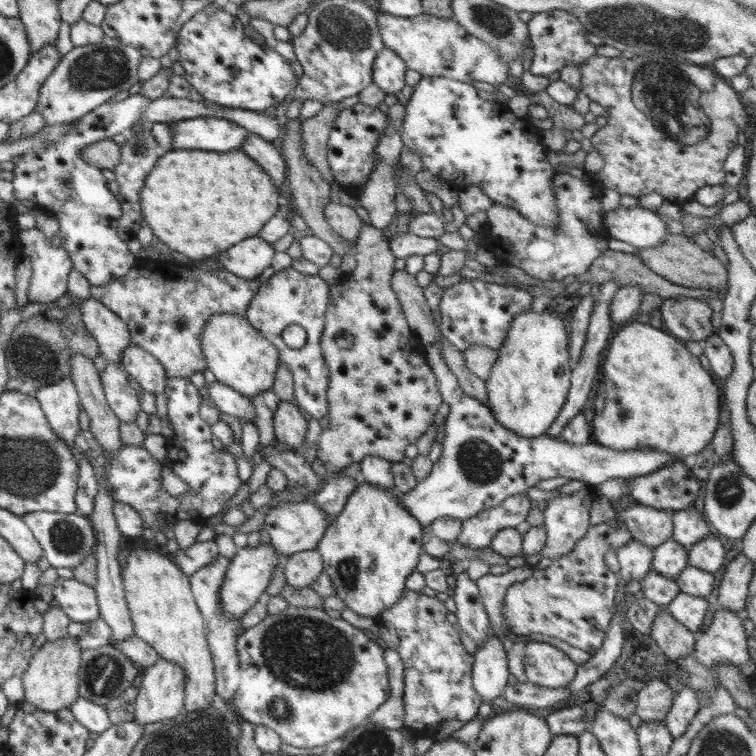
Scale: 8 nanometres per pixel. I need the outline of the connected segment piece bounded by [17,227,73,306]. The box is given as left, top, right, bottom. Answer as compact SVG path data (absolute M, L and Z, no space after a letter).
M37 227L31 229L17 229L18 238L22 243L24 257L32 261L33 275L28 291L29 303L50 306L57 298L67 292L67 280L72 261L64 247L56 247L48 242L45 234Z

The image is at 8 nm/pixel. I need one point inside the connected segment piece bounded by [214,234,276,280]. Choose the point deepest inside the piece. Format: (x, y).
(248, 259)

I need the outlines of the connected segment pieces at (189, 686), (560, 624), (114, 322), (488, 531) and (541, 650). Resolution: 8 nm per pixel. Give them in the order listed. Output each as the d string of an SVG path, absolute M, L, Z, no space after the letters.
M132 550L122 570L125 599L134 632L163 659L180 665L185 674L184 712L213 711L215 670L207 641L207 622L202 616L187 577L169 555L152 550Z
M618 518L604 522L600 525L590 525L587 533L576 542L574 550L566 556L552 559L552 564L545 569L533 569L533 576L528 580L515 582L508 587L503 600L502 612L508 628L513 634L529 636L531 634L544 634L558 638L570 646L585 650L591 655L596 652L606 638L613 611L615 608L615 594L617 593L618 575L606 566L604 556L608 551L616 552L622 544L632 539L625 522Z
M92 296L77 302L86 330L95 338L99 352L108 363L120 364L122 351L131 343L126 323Z
M526 494L506 498L502 504L463 520L456 542L470 550L484 549L499 530L516 528L524 522L531 508L532 502Z
M544 643L525 644L522 662L527 680L535 685L560 688L574 680L578 665L560 649Z

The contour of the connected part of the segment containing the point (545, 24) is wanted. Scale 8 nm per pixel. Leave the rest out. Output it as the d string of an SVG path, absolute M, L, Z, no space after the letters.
M555 9L546 13L534 14L534 17L528 21L527 27L531 47L534 50L529 71L536 76L548 77L549 74L562 70L564 66L580 68L587 58L597 54L596 46L584 36L586 30L578 17L564 10Z

